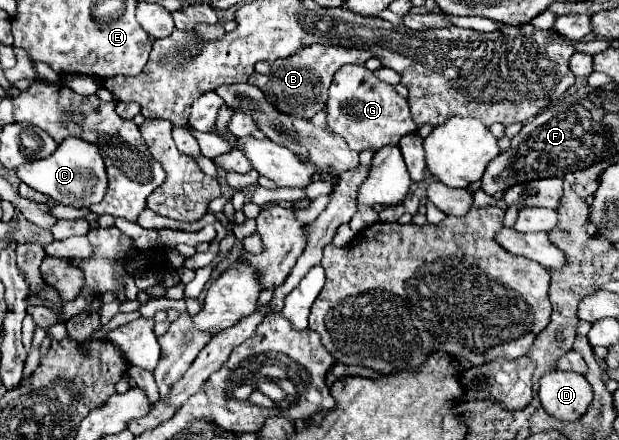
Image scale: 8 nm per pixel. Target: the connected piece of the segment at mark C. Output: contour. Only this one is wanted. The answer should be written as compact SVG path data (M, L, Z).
M78 137L64 139L58 145L58 149L54 151L54 155L18 167L16 175L26 185L30 185L32 189L52 197L56 203L72 205L76 209L82 209L82 207L88 207L88 205L94 205L94 203L102 201L102 197L106 193L106 187L108 187L104 161L102 161L102 157L98 153L98 147L86 143L86 141L78 139Z

